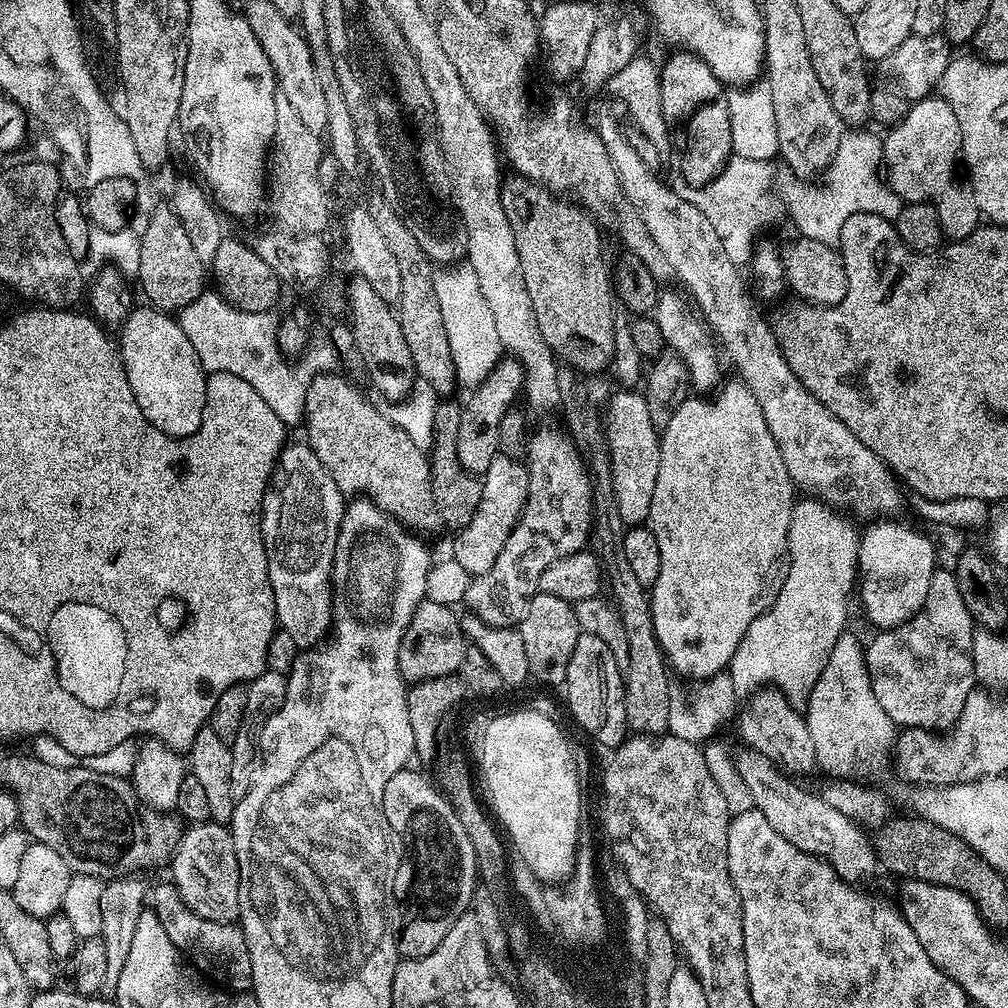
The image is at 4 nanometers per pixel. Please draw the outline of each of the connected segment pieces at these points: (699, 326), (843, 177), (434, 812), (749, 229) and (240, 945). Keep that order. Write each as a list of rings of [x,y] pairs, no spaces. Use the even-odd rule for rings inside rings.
[[[661,291],[657,295],[654,319],[658,330],[662,330],[662,338],[664,339],[665,345],[671,351],[678,353],[682,358],[682,362],[686,362],[689,385],[695,391],[696,388],[700,391],[697,393],[708,394],[722,380],[722,375],[720,376],[721,353],[718,351],[718,344],[714,339],[713,333],[710,331],[707,323],[702,319],[701,313],[693,307],[689,297],[683,291],[680,292]],[[716,348],[718,353],[716,353]]]
[[[848,130],[843,133],[837,153],[822,173],[824,181],[821,184],[794,175],[789,175],[788,180],[779,181],[779,199],[784,199],[784,208],[788,211],[789,218],[796,223],[796,228],[800,231],[797,233],[803,239],[817,240],[839,249],[844,223],[846,218],[850,218],[850,214],[869,212],[892,220],[900,212],[902,204],[898,194],[889,191],[886,196],[888,200],[879,200],[876,197],[876,192],[885,191],[886,188],[886,180],[882,175],[884,145],[879,135],[866,131]]]
[[[412,771],[394,774],[390,782],[386,782],[384,791],[384,813],[393,833],[402,841],[402,855],[398,870],[394,873],[394,887],[397,901],[402,902],[403,911],[404,908],[408,911],[408,921],[405,924],[403,921],[396,941],[397,953],[405,960],[426,958],[426,954],[438,950],[438,942],[446,938],[446,930],[450,930],[457,918],[469,911],[478,892],[474,846],[470,844],[466,830],[462,828],[444,792],[433,781],[432,785],[422,773]]]
[[[734,154],[729,157],[727,166],[710,183],[688,186],[681,191],[681,195],[709,219],[710,226],[717,231],[726,254],[738,266],[747,265],[751,261],[756,246],[754,238],[760,228],[776,216],[774,167],[773,161],[742,158]]]
[[[172,882],[151,889],[150,908],[158,914],[158,922],[162,922],[162,930],[166,930],[170,942],[174,942],[176,949],[191,961],[195,971],[209,981],[217,980],[212,982],[233,992],[248,992],[251,989],[250,950],[246,946],[243,928],[235,923],[223,924],[200,917],[183,901],[182,894]]]

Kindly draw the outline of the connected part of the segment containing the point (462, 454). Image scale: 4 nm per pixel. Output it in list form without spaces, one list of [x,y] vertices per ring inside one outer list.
[[[501,358],[492,368],[492,372],[471,389],[472,397],[462,404],[461,421],[458,424],[457,458],[462,467],[473,474],[483,474],[490,462],[499,453],[498,422],[502,414],[517,403],[524,387],[524,368],[515,358]]]

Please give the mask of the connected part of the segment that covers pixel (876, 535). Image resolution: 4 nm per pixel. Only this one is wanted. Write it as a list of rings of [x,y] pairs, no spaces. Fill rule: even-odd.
[[[880,518],[869,523],[856,549],[858,596],[860,592],[860,604],[876,630],[905,624],[924,605],[930,578],[934,578],[938,567],[931,538],[896,519],[900,518]]]

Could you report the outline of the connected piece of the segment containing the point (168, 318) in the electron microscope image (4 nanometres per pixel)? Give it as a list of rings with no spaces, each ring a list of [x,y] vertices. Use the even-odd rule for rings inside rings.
[[[151,306],[133,307],[123,324],[119,325],[118,351],[120,361],[126,370],[126,378],[130,382],[130,390],[134,390],[134,402],[142,410],[142,414],[160,432],[167,436],[181,437],[194,434],[202,422],[202,410],[206,406],[206,382],[208,376],[200,365],[194,346],[190,346],[190,338],[186,338],[184,325],[169,313]]]

